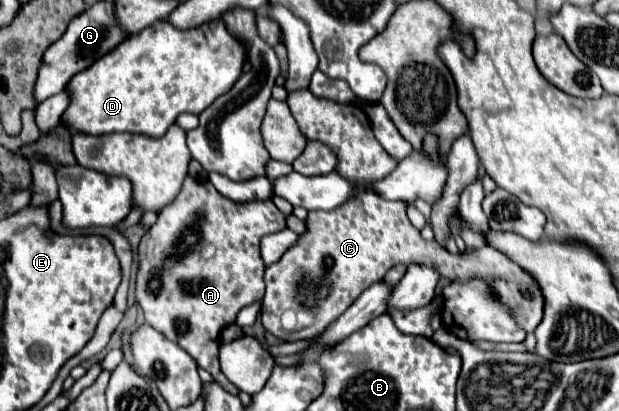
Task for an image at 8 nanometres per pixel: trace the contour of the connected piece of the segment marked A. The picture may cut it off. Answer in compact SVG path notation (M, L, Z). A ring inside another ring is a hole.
M187 174L175 202L163 208L157 222L139 242L135 296L143 308L145 322L179 344L233 394L237 394L237 388L219 368L219 332L235 322L243 306L263 300L265 266L259 254L259 240L283 228L285 214L271 200L233 202L219 194L209 180L197 180ZM209 246L213 246L213 254L205 256Z

